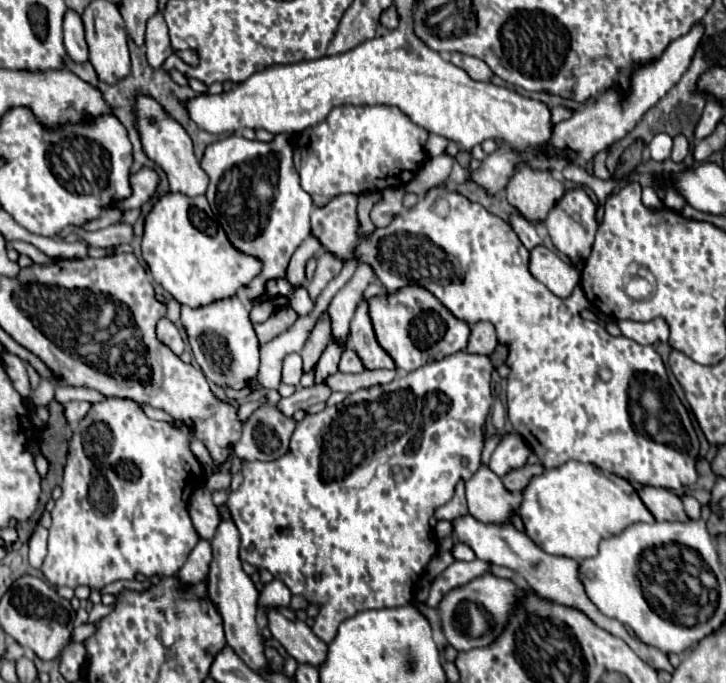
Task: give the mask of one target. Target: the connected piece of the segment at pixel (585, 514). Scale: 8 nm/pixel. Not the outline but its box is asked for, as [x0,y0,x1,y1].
[519,462,653,560]

